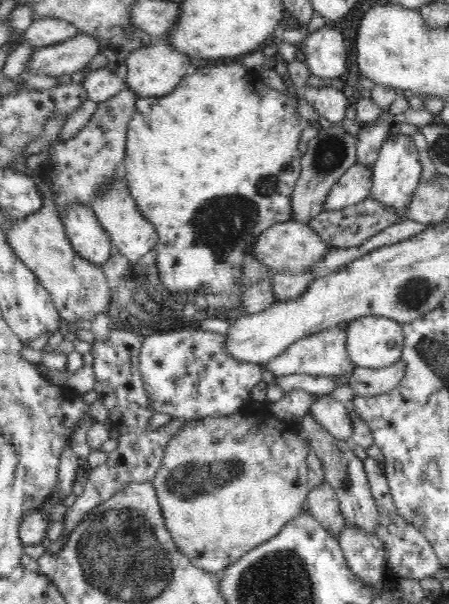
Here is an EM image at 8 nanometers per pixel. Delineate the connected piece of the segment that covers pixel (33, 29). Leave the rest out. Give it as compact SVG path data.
M38 18L23 32L23 42L33 47L44 47L68 41L77 36L77 28L59 18Z

